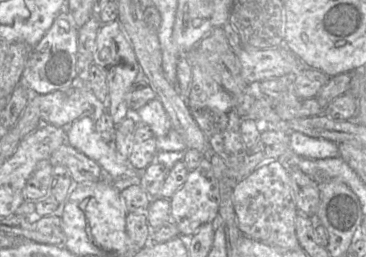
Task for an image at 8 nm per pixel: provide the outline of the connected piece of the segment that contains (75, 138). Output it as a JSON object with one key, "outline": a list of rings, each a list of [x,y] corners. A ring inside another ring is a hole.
{"outline":[[[81,116],[73,121],[67,130],[67,143],[96,161],[111,180],[140,177],[144,170],[137,170],[114,147],[114,142],[106,142],[95,129],[92,118]]]}

